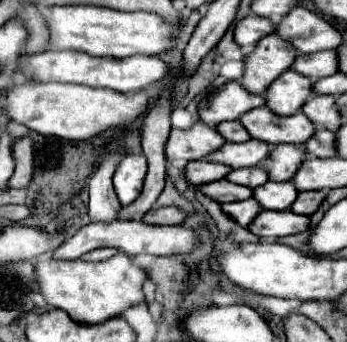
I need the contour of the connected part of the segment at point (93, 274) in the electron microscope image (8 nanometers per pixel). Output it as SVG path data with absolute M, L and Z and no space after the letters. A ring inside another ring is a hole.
M118 252L114 258L104 262L36 262L36 276L44 300L50 306L68 312L68 316L74 318L74 322L82 324L98 324L110 318L118 318L124 314L124 310L146 302L142 286L148 280L148 274L144 268L136 266L124 252Z

